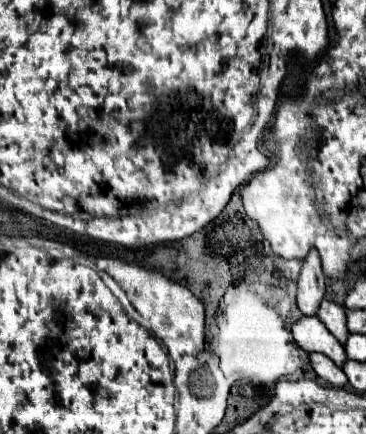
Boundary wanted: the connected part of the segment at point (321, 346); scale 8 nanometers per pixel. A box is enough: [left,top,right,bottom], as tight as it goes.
[294,316,346,366]

